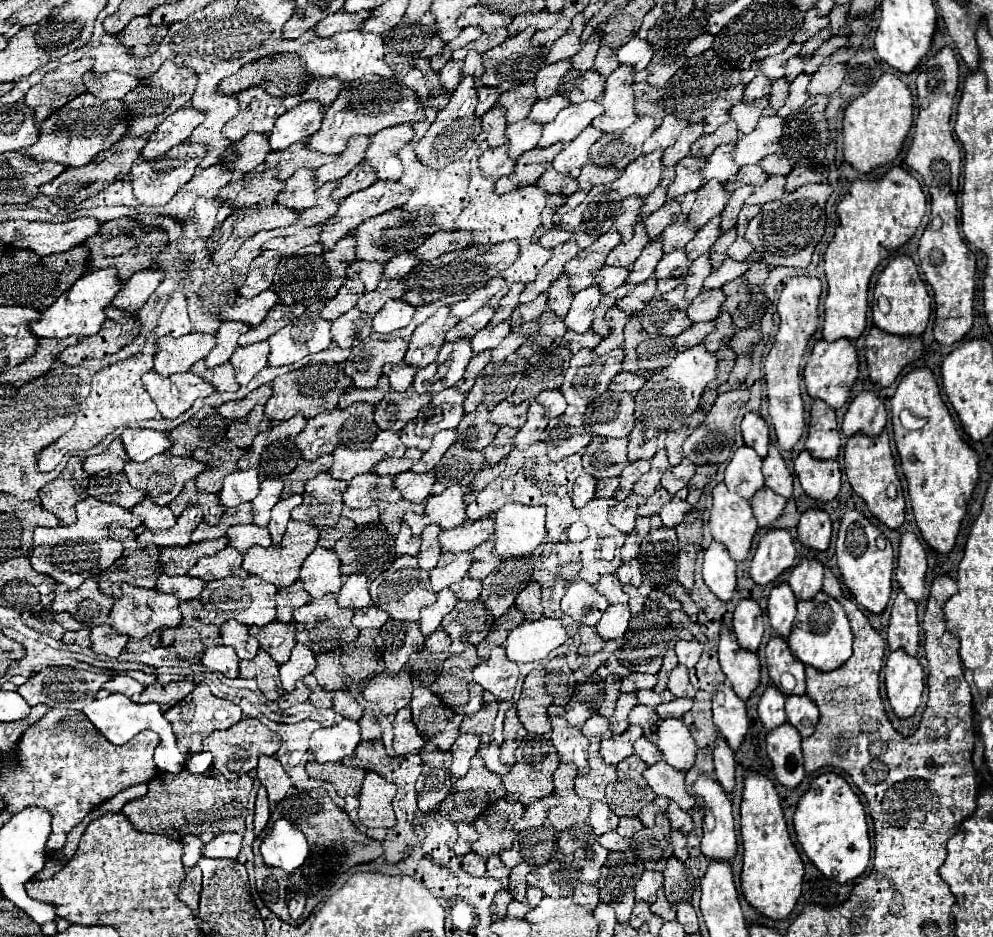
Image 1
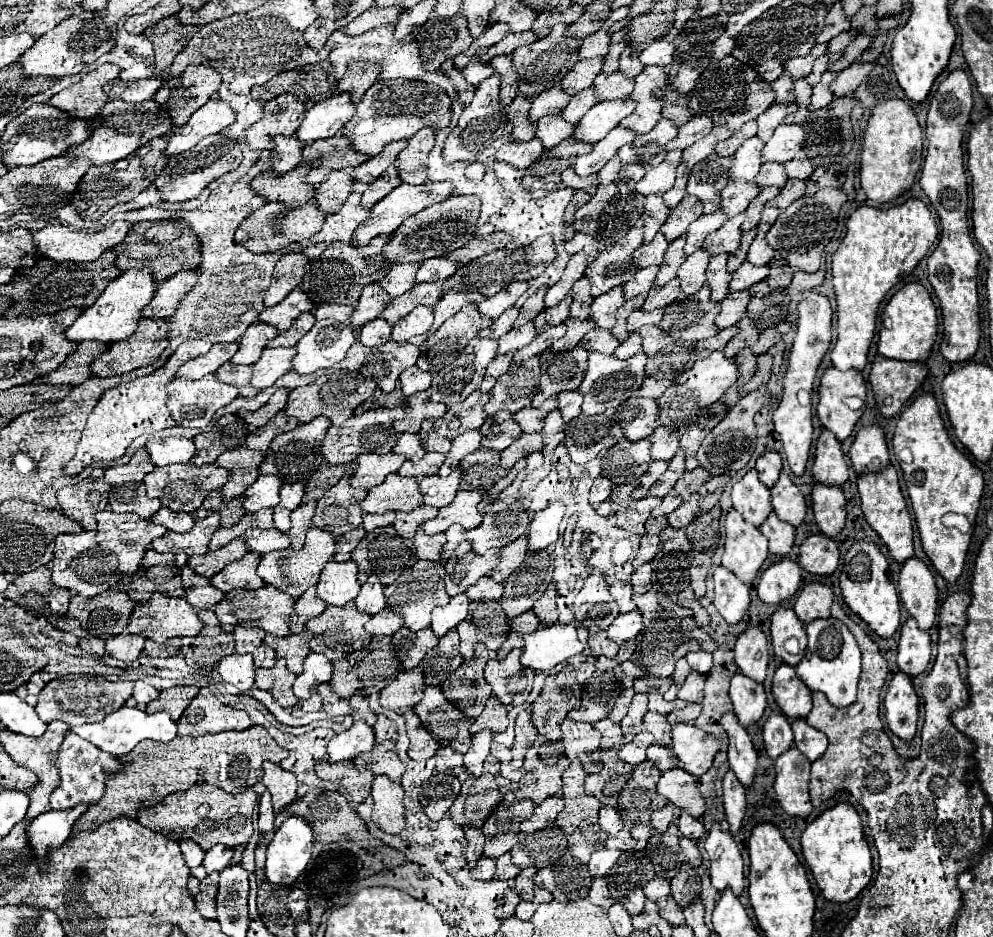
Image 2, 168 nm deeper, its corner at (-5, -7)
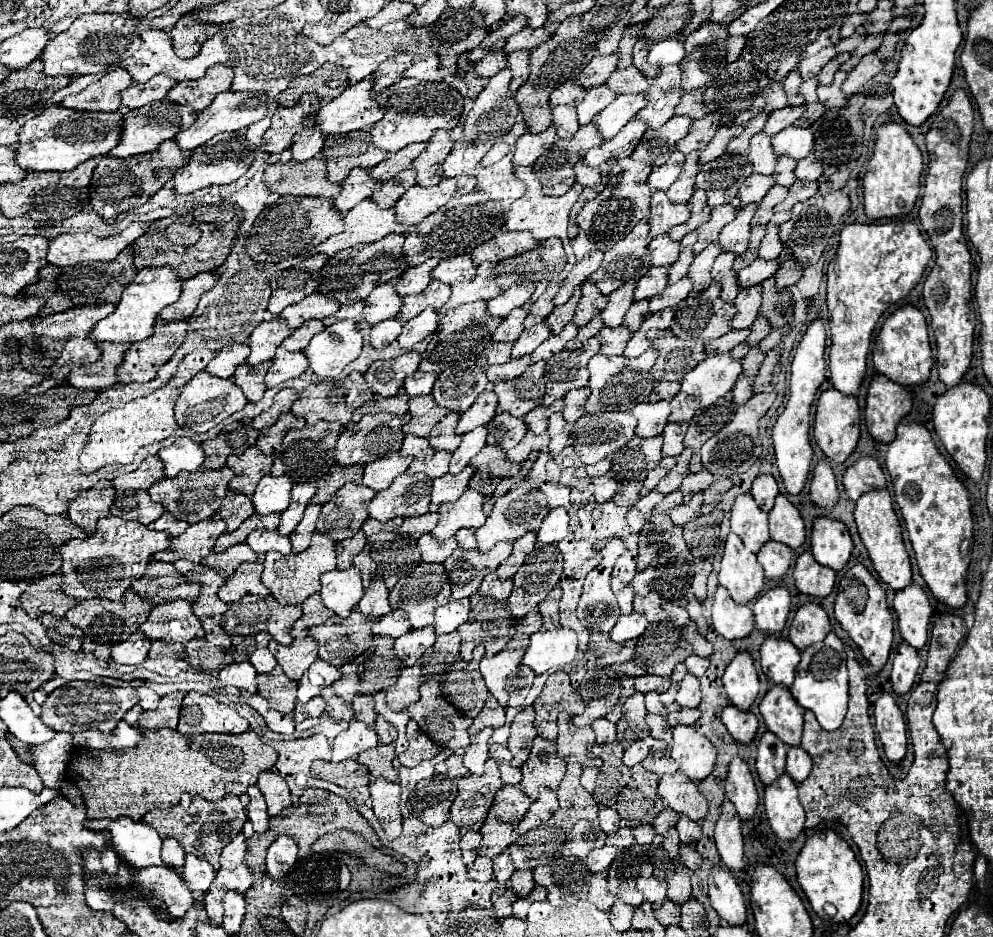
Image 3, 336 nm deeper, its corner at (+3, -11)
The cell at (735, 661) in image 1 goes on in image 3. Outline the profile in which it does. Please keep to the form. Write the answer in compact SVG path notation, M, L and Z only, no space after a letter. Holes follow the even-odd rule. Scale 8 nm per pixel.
M725 706L723 714L721 714L723 724L727 726L729 734L737 740L737 742L751 742L755 732L757 732L757 716L751 714L749 710L739 710L737 706Z

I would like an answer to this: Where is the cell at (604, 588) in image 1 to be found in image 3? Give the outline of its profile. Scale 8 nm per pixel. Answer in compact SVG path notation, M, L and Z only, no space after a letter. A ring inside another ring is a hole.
M613 582L611 584L612 591L614 592L617 600L619 602L619 610L621 610L621 614L629 615L633 613L633 590L631 590L631 586L625 586L623 590L620 592L620 583Z

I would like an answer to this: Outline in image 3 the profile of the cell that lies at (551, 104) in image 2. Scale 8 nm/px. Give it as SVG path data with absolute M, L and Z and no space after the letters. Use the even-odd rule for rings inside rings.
M565 82L561 84L559 88L555 88L549 96L549 108L555 108L555 106L577 106L579 100L585 96L585 90L577 84L577 82Z

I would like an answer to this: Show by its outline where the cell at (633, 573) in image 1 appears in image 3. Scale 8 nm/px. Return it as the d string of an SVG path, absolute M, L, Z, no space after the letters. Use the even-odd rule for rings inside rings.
M648 566L645 570L638 572L632 579L630 585L636 595L645 596L649 592L655 592L652 589L652 581L655 578L656 569L653 566Z

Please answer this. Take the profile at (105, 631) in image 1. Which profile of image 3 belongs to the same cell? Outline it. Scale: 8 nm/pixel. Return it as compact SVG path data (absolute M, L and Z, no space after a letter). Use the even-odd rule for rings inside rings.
M133 634L129 640L111 646L111 660L119 664L141 664L147 658L151 640L145 634Z

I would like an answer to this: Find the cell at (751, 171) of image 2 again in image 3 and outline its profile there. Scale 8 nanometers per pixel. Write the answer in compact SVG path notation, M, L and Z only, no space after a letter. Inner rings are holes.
M763 132L755 134L749 142L749 152L747 152L747 160L753 166L753 172L757 174L771 174L775 168L775 160L777 156L771 150L771 138L765 136Z

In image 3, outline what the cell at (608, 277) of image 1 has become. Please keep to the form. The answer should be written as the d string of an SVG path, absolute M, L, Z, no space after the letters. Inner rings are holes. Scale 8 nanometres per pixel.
M669 266L651 268L637 282L637 286L635 286L635 300L643 300L643 298L651 298L651 296L659 294L667 286L667 272L669 272Z

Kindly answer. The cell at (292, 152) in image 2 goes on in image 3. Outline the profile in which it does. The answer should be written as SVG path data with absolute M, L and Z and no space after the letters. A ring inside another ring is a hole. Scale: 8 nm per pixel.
M315 126L303 128L293 138L293 144L291 144L291 160L305 162L305 160L317 156L319 150L323 148L323 142L325 142L325 136L321 134L319 128L315 128Z

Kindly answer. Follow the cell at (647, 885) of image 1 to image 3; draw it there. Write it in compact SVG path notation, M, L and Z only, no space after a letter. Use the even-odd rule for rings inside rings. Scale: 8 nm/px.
M639 878L637 886L641 890L641 894L645 896L645 900L649 900L653 904L653 908L659 908L661 902L665 900L665 890L667 890L667 880L665 878Z

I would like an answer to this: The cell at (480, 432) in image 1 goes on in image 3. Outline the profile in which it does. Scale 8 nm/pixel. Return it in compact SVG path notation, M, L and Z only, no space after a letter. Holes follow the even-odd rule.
M507 412L495 414L493 420L487 424L487 444L489 446L501 446L503 450L509 450L519 444L519 440L525 436L527 426L521 418L515 418Z

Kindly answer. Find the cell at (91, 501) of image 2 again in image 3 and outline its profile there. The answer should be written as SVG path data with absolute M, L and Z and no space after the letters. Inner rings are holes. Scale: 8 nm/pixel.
M101 478L93 488L83 490L75 502L69 502L67 516L75 526L81 526L87 534L95 532L95 522L99 518L111 516L111 506L115 502L117 490L109 480Z

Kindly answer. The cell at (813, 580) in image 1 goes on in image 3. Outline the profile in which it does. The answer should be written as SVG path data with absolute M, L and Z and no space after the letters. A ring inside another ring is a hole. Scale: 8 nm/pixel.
M807 602L799 606L795 612L795 618L789 626L789 640L799 650L805 650L809 644L823 640L829 630L831 630L831 622L827 612L819 604Z

